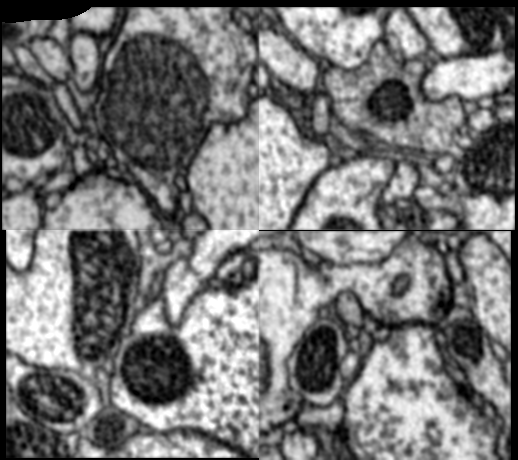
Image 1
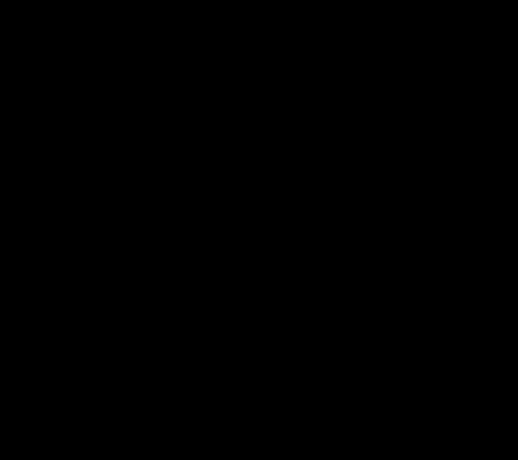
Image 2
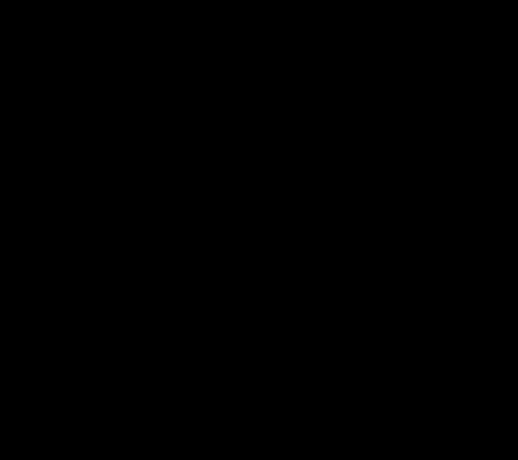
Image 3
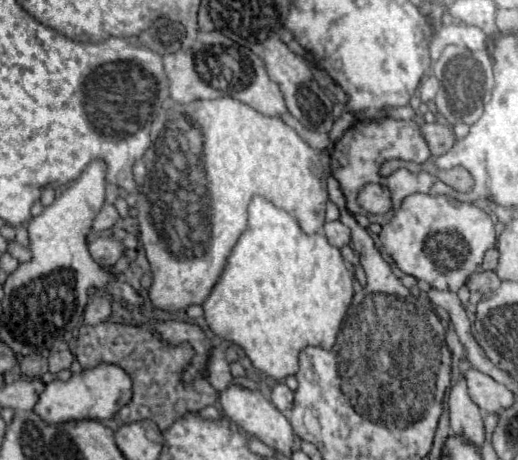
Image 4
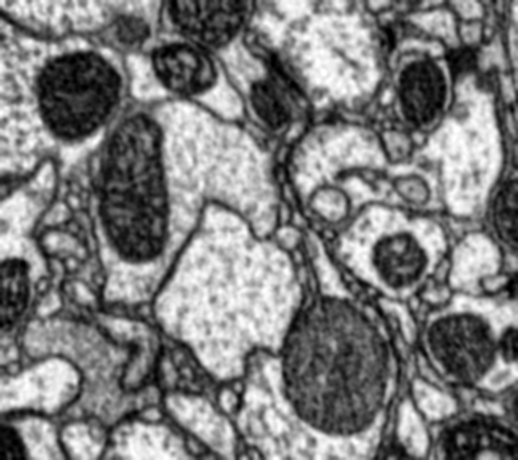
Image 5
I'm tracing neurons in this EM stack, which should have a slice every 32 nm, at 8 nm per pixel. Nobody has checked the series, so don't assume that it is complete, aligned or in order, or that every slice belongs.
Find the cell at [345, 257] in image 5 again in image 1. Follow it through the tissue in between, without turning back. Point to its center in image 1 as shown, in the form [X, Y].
[102, 223]

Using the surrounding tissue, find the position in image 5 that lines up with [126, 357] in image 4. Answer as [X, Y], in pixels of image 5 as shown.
[73, 353]

